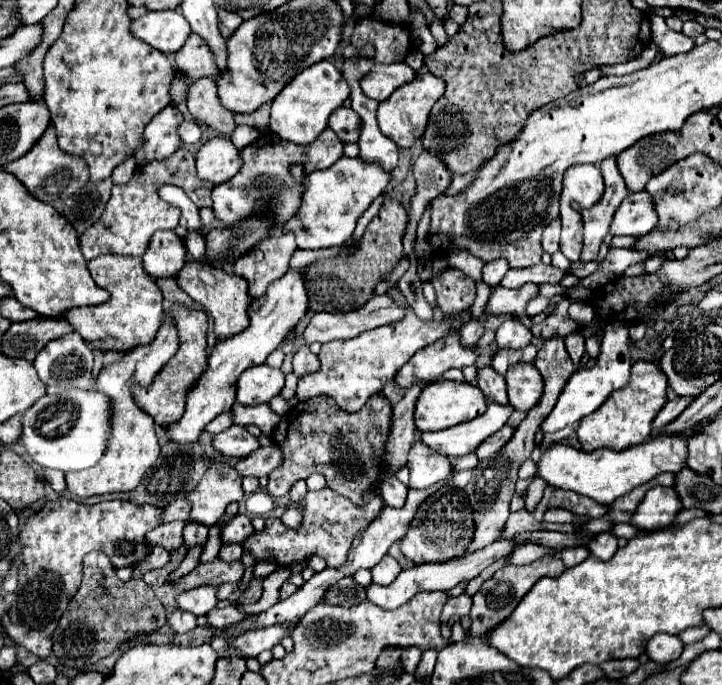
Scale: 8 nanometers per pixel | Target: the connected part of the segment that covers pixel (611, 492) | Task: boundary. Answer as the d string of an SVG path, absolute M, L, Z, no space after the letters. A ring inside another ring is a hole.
M697 423L689 433L655 433L649 441L627 447L623 451L599 449L599 451L581 451L569 445L551 445L543 451L539 461L539 475L547 485L555 489L571 489L581 495L587 495L603 505L611 505L615 499L631 493L635 487L655 479L659 473L679 473L687 467L687 439L689 435L703 433L703 423Z

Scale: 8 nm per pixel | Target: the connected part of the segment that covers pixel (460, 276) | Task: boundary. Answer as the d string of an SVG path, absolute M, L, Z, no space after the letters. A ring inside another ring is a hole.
M449 267L431 283L437 291L439 309L443 311L443 315L455 315L467 311L475 301L475 281L457 269Z

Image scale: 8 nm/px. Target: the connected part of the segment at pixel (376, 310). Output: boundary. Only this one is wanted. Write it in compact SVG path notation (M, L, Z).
M375 295L363 307L349 313L315 313L303 331L303 341L311 345L315 341L329 343L335 339L353 339L363 331L399 321L403 315L405 309L399 307L391 297Z

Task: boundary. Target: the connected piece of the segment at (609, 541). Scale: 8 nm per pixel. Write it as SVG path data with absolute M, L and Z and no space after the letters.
M605 531L605 533L599 533L595 539L591 539L587 547L591 555L599 559L611 559L617 551L617 537L611 531Z

